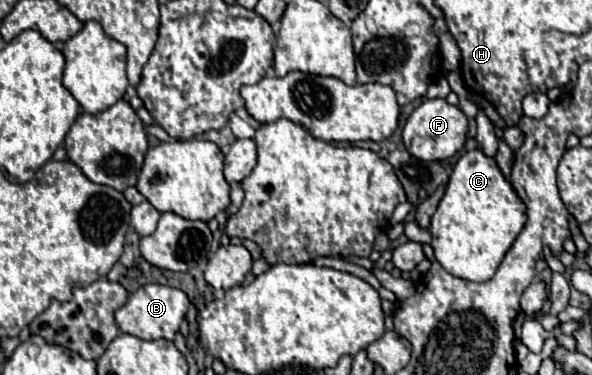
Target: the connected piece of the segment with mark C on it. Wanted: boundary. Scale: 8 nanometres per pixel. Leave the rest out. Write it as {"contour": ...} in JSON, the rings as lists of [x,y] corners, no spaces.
{"contour":[[[471,150],[455,164],[445,196],[431,218],[431,248],[449,274],[469,282],[487,282],[523,230],[525,220],[525,204],[503,178],[497,162],[481,150]]]}

